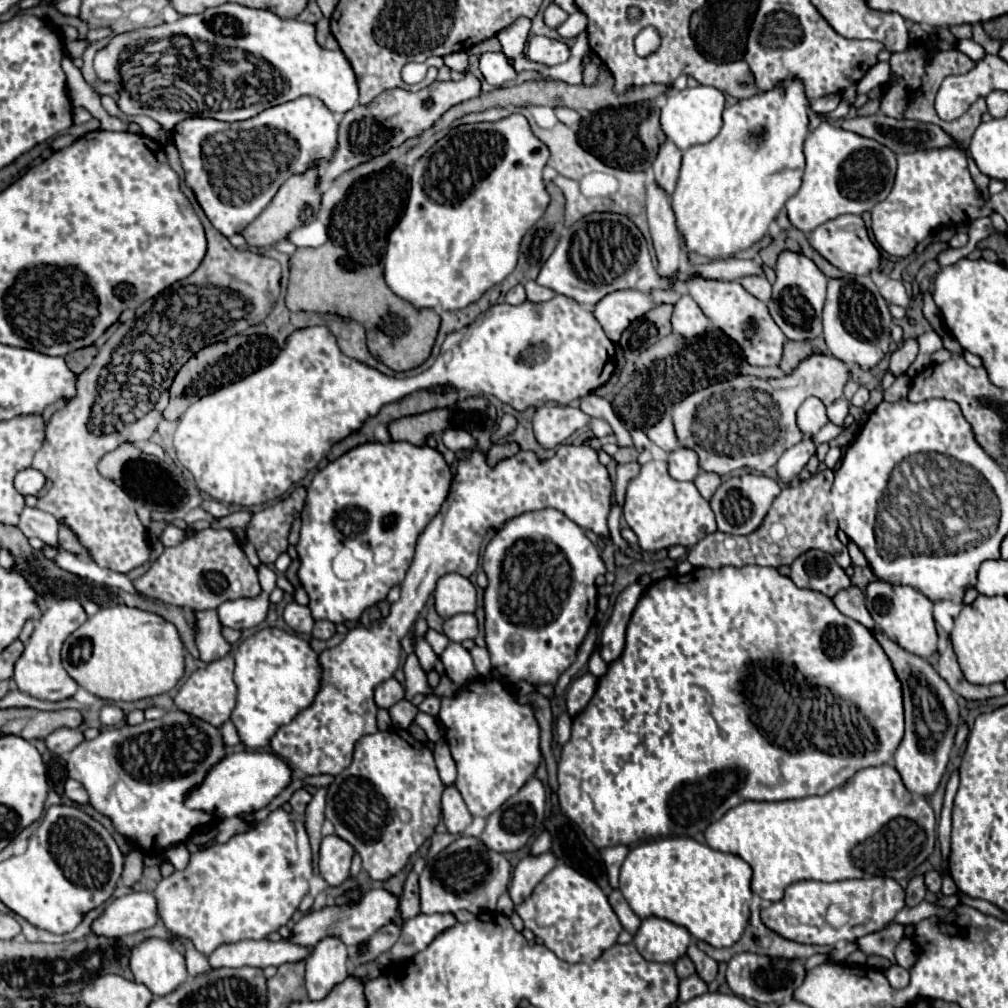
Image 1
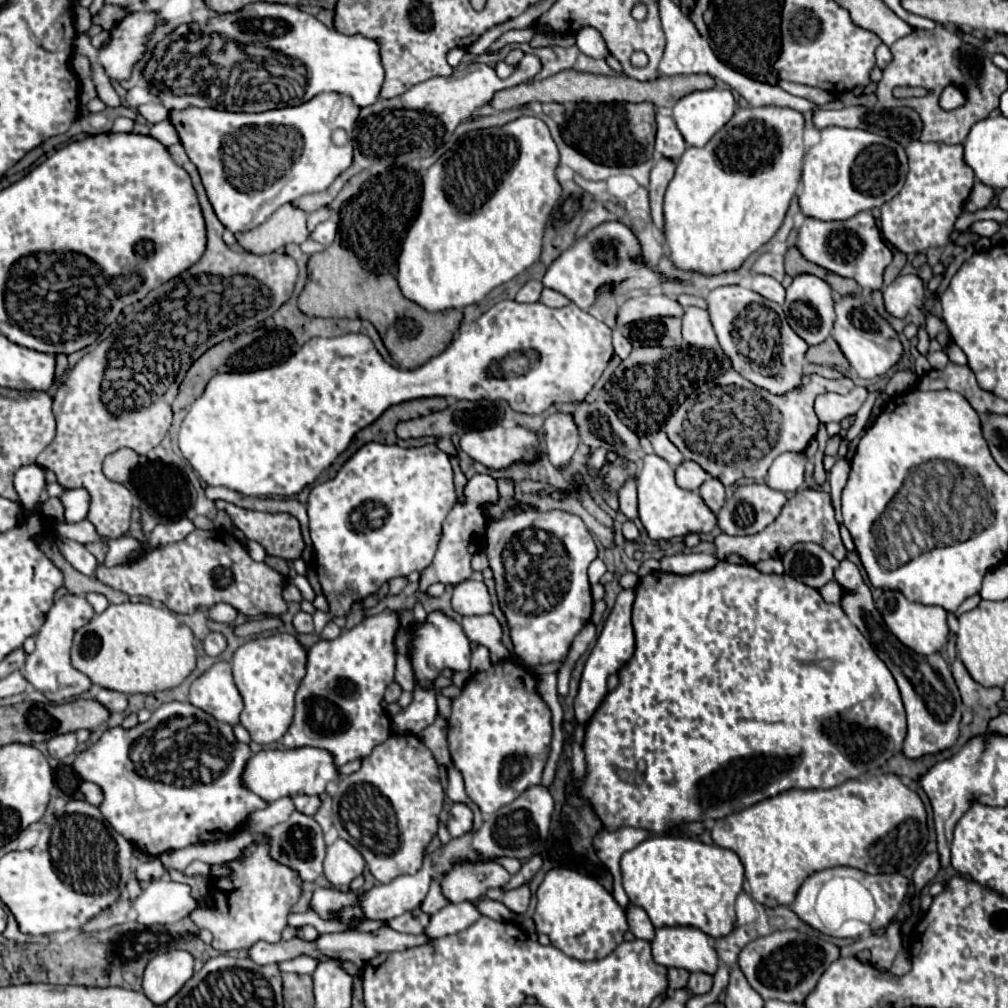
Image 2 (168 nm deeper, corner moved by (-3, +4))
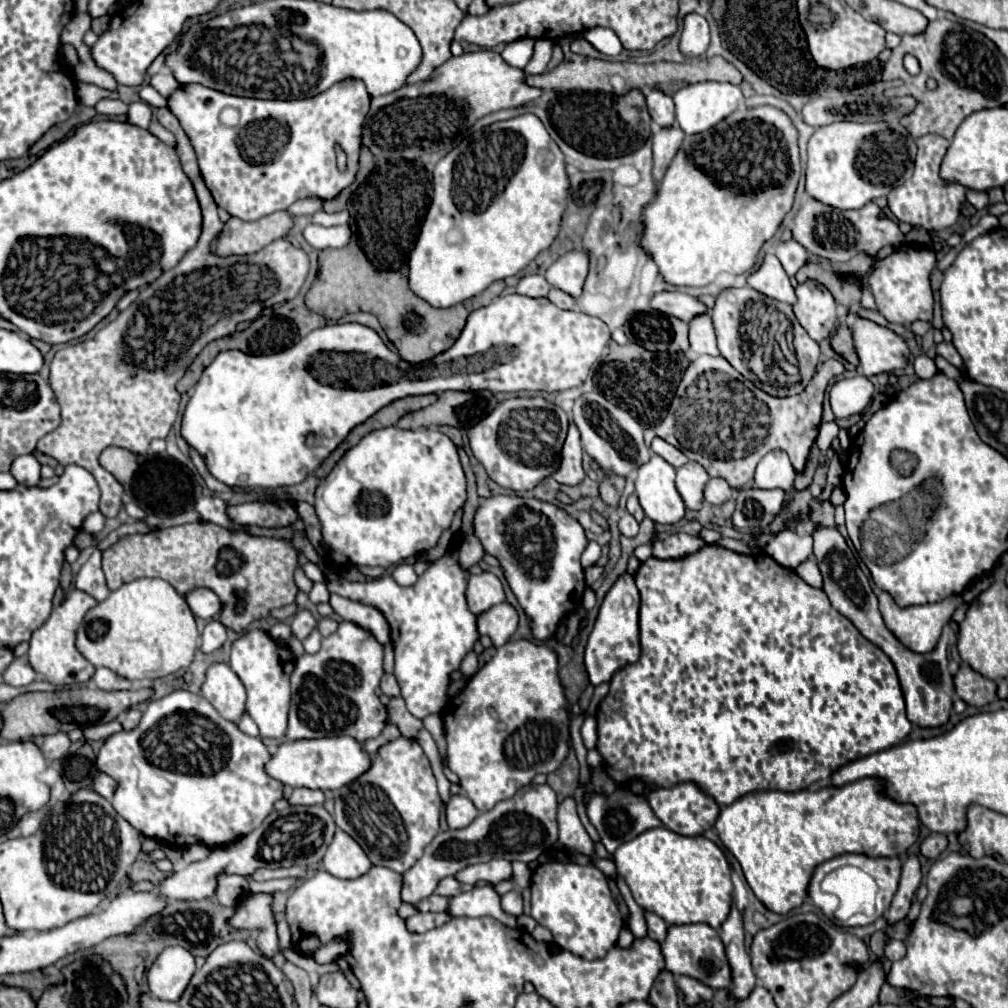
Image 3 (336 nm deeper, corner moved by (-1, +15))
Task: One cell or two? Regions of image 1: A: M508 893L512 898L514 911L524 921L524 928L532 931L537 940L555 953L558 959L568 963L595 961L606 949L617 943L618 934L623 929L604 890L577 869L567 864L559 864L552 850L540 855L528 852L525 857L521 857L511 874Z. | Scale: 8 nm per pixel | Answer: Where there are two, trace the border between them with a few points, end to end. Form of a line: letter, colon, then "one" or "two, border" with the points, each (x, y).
A: two, border (558, 863), (527, 897), (514, 907)

